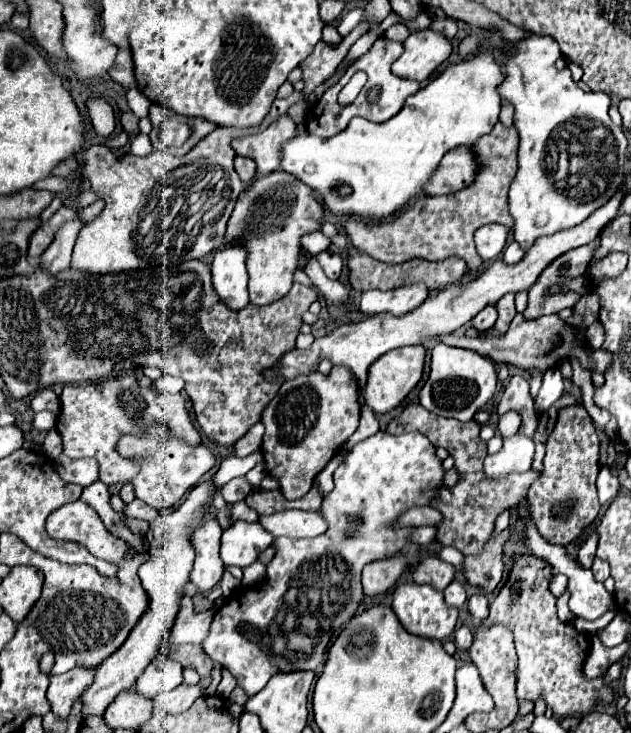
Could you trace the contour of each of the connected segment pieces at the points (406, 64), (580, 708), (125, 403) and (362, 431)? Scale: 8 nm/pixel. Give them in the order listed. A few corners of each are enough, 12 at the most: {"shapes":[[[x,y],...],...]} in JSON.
{"shapes":[[[436,31],[410,33],[394,61],[398,77],[426,81],[452,53]],[[520,557],[484,625],[514,633],[518,699],[558,717],[610,703],[590,637],[556,617],[550,565]],[[134,377],[64,385],[56,429],[70,459],[128,483],[124,433],[168,423],[198,445],[186,399]],[[362,407],[360,427],[344,443],[344,449],[378,431],[378,421],[370,407]]]}

